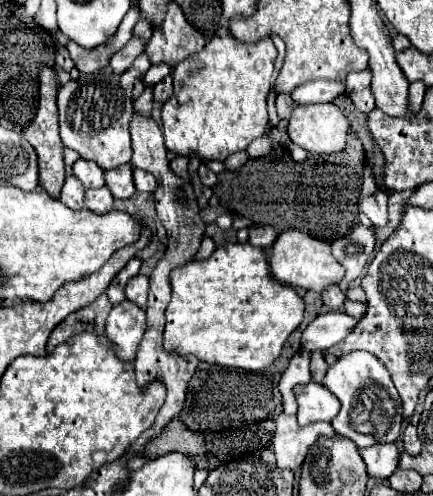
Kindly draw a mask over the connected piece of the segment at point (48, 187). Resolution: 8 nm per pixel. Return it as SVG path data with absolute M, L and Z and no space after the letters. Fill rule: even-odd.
M42 66L40 74L38 74L38 82L40 82L40 96L38 96L38 110L34 120L30 122L30 126L26 128L24 136L26 140L32 144L32 148L38 154L38 168L40 168L40 186L52 196L58 198L66 172L64 172L64 160L62 160L62 142L58 136L58 108L56 108L56 92L58 92L58 80L56 80L56 72L48 66Z

